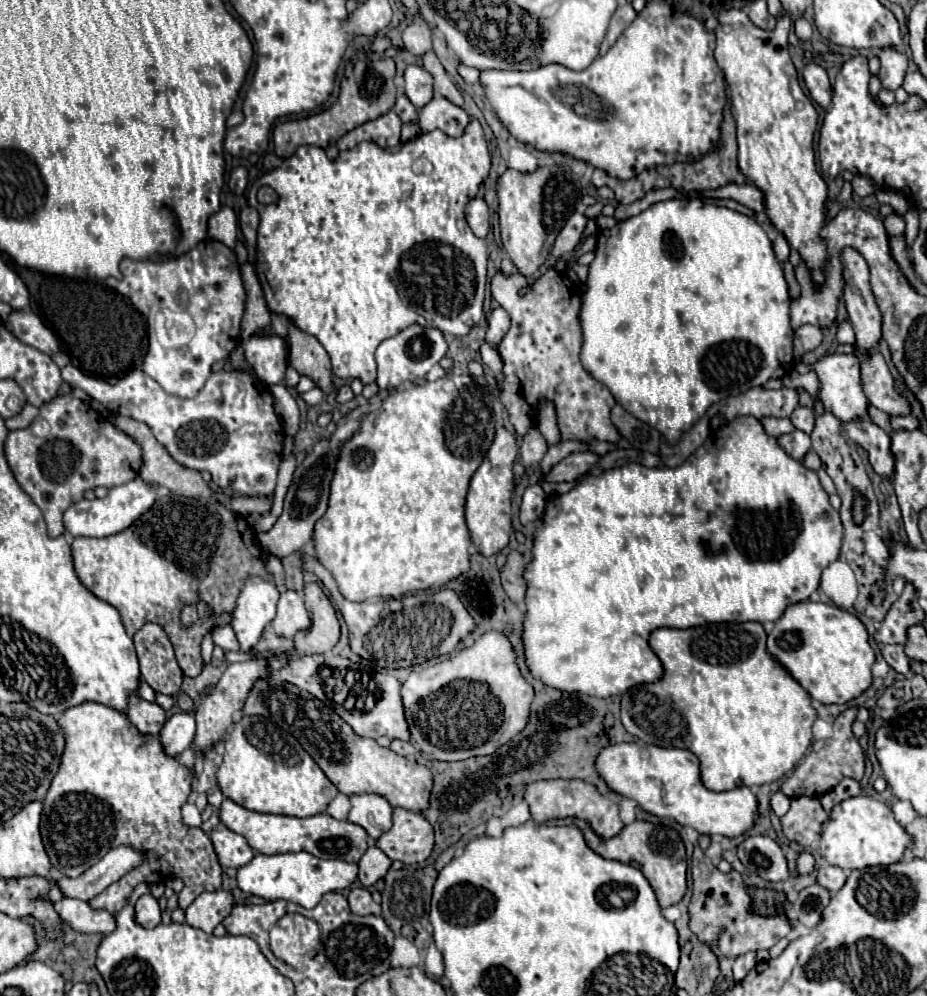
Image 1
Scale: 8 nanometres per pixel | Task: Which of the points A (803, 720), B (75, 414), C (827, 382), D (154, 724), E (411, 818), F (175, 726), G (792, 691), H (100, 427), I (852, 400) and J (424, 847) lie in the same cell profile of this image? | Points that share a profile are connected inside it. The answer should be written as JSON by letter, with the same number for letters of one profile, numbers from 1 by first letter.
{"A":1,"B":2,"C":3,"D":4,"E":5,"F":6,"G":1,"H":2,"I":3,"J":5}

